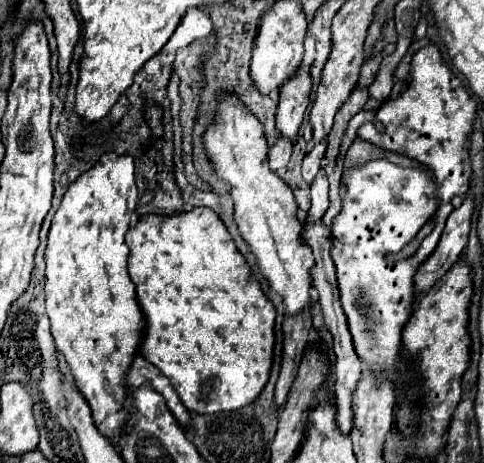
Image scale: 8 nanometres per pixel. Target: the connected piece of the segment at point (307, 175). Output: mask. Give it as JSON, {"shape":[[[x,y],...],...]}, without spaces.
{"shape":[[[319,142],[319,144],[313,146],[311,152],[305,154],[305,158],[303,158],[303,178],[305,178],[307,184],[311,184],[313,178],[315,178],[315,174],[319,172],[325,148],[327,148],[327,142]]]}

